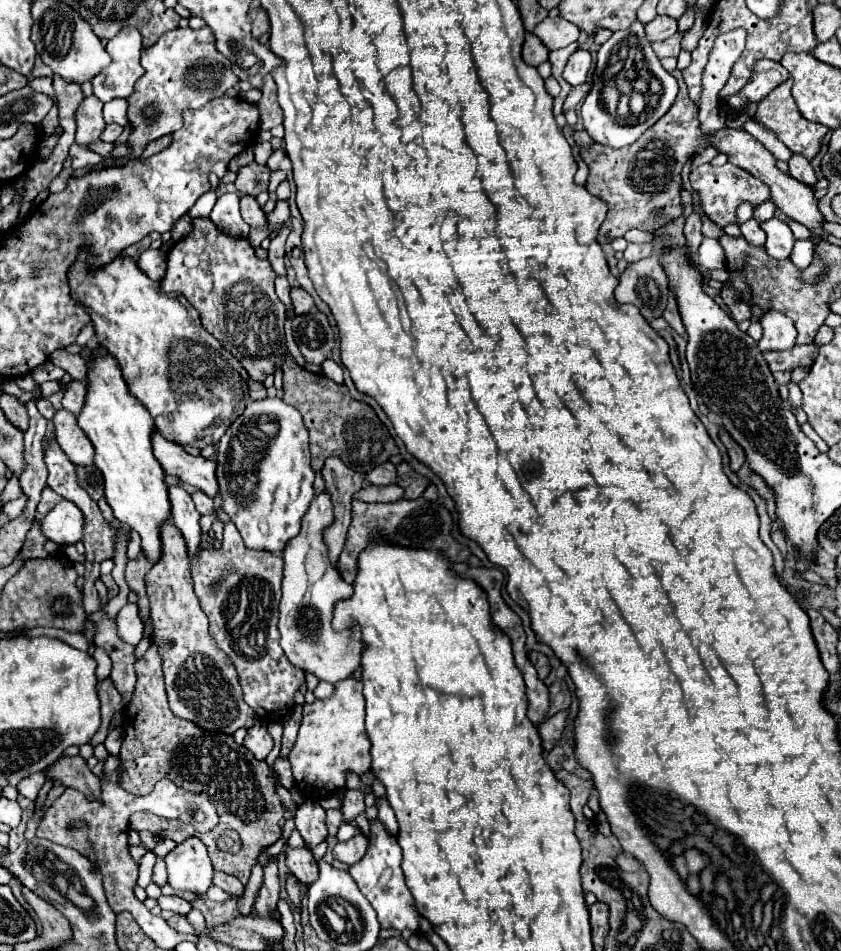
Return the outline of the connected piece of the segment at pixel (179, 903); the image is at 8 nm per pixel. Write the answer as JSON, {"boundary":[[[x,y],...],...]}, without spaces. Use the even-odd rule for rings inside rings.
{"boundary":[[[160,896],[158,898],[158,904],[160,904],[160,908],[168,914],[168,912],[174,912],[174,914],[186,914],[186,912],[190,912],[190,902],[188,900],[184,900],[184,898],[180,898],[180,896]]]}

